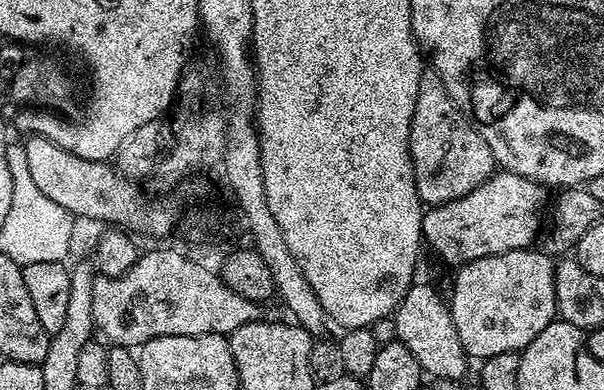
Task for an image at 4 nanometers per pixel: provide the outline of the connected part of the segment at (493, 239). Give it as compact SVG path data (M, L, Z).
M496 171L481 186L469 194L457 198L448 204L436 204L428 207L423 214L423 240L447 264L462 266L477 258L489 258L497 254L512 252L518 248L531 248L540 235L539 211L543 208L543 199L548 189L536 180L518 176L512 172Z

